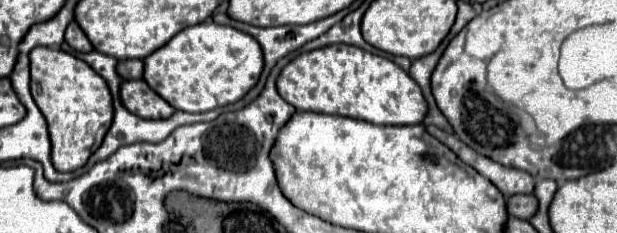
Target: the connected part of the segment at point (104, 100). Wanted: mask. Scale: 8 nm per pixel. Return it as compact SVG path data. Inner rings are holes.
M35 47L29 53L29 69L31 69L31 95L47 119L49 139L51 139L51 163L57 171L75 171L87 163L95 147L103 141L107 127L111 125L111 93L107 91L107 83L103 83L101 75L95 75L87 63L81 59L49 47Z

